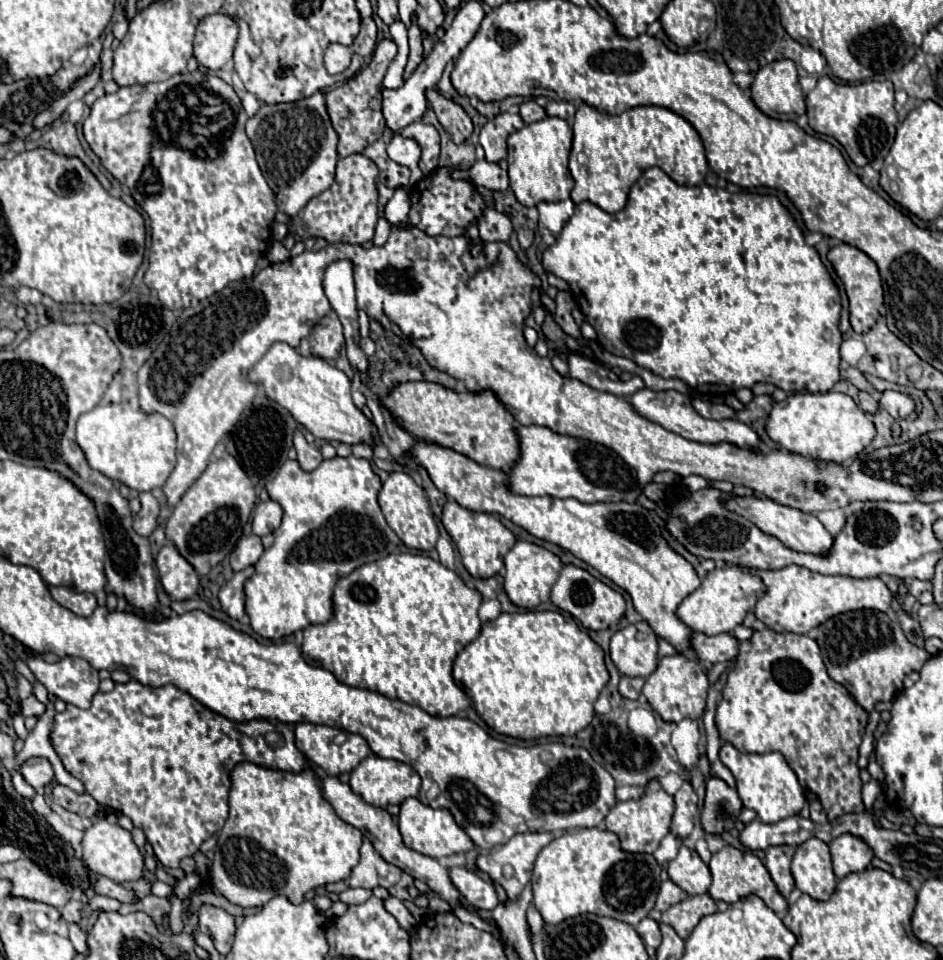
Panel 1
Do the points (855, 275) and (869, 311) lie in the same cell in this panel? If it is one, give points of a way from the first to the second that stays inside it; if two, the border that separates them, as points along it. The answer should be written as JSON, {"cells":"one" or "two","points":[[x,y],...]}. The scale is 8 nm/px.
{"cells":"one","points":[[865,294],[863,302]]}

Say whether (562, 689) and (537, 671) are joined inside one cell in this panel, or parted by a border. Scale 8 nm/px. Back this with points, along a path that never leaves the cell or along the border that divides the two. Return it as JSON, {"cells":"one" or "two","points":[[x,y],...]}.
{"cells":"one","points":[[559,680]]}

